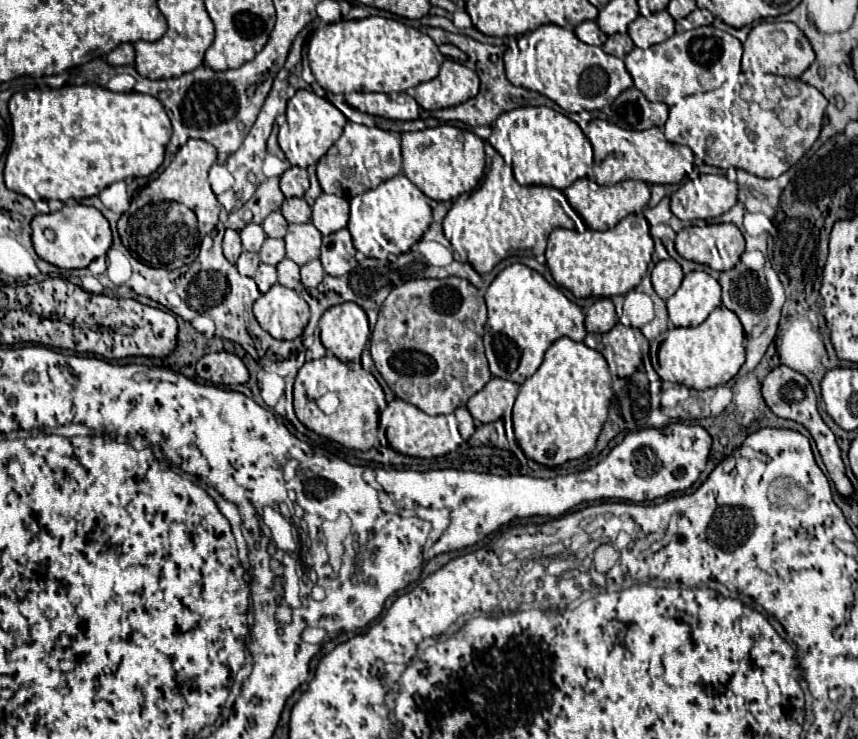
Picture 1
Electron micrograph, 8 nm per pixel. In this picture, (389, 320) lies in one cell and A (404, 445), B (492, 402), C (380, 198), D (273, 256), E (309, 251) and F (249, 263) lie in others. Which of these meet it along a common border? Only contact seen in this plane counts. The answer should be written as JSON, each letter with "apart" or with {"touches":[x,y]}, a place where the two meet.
{"A":{"touches":[421,409]},"B":{"touches":[478,390]},"C":"apart","D":"apart","E":"apart","F":"apart"}

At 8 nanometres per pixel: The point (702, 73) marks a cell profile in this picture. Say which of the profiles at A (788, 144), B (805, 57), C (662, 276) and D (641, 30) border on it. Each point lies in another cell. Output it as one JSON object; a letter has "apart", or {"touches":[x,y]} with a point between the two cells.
{"A":{"touches":[695,93]},"B":{"touches":[740,65]},"C":"apart","D":{"touches":[655,43]}}

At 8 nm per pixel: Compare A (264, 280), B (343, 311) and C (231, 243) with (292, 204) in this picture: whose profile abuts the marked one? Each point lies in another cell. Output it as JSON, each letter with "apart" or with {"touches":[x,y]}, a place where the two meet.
{"A":"apart","B":"apart","C":"apart"}

